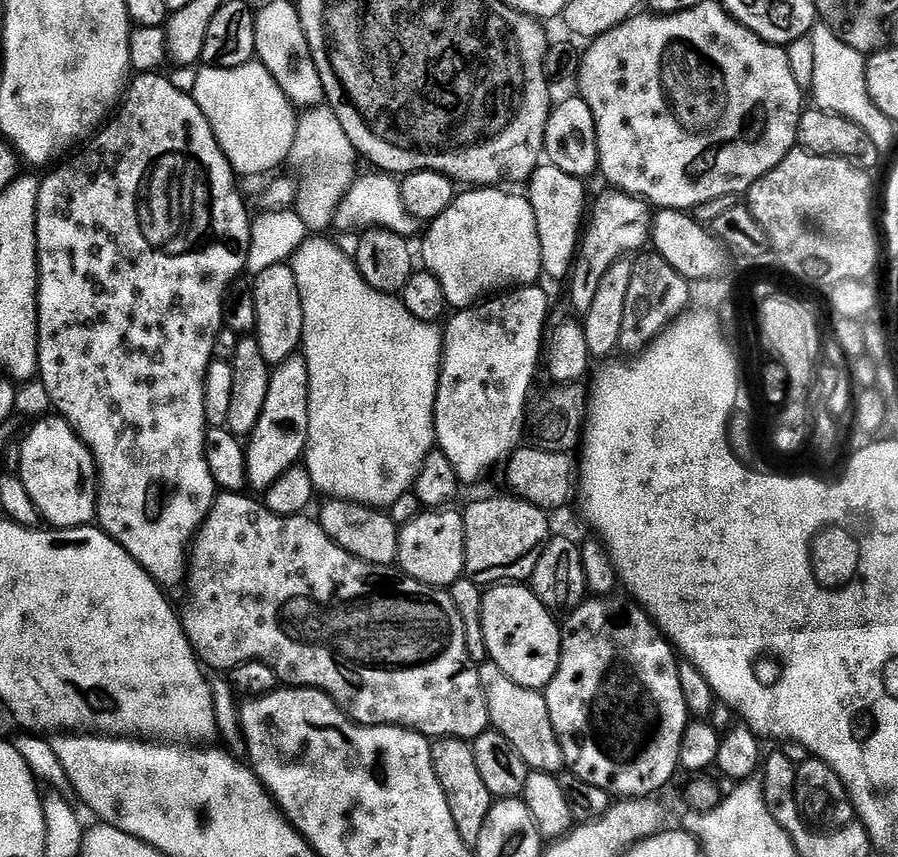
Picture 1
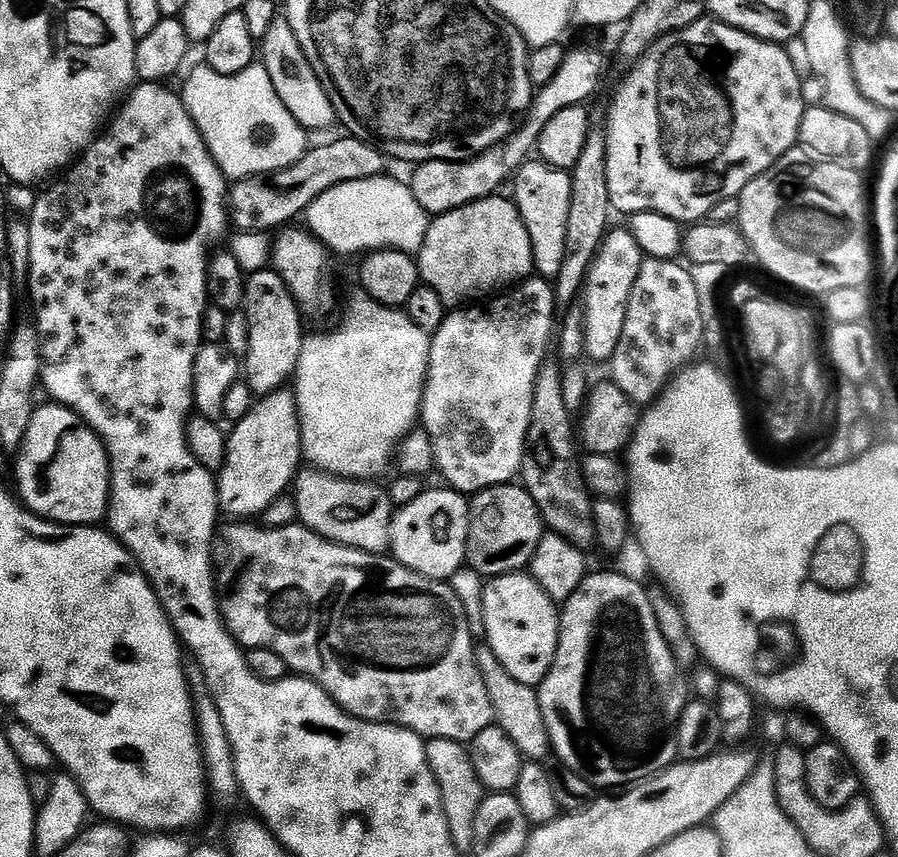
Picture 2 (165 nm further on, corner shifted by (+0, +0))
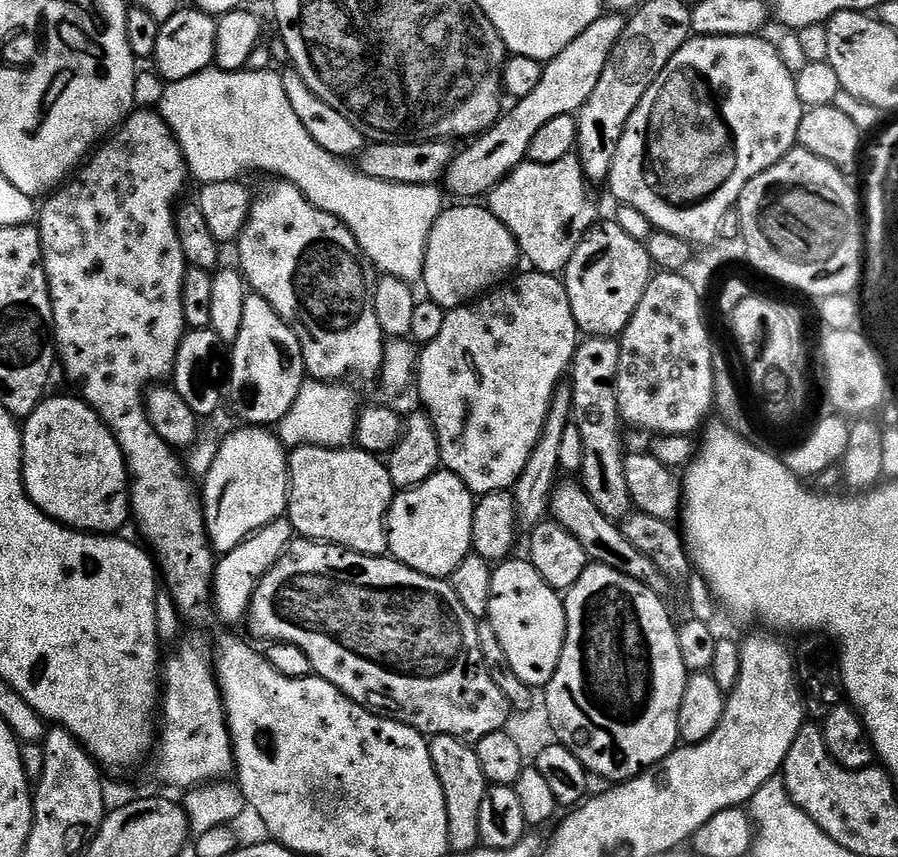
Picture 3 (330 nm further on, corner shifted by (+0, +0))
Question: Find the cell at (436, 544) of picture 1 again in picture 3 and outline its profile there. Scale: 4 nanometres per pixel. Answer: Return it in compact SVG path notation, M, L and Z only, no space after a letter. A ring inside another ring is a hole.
M438 470L416 488L401 491L388 508L388 552L400 563L416 572L437 578L451 577L452 571L472 552L474 494L452 472Z

